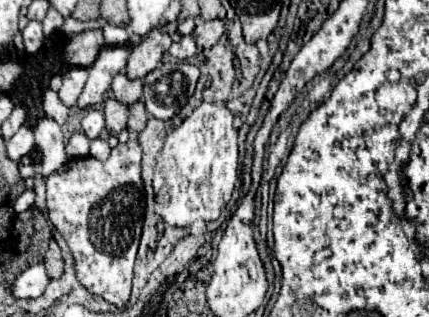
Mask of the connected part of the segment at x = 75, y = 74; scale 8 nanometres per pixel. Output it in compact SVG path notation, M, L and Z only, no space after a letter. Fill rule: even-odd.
M72 67L70 71L66 71L62 75L62 87L58 91L58 97L66 107L76 105L86 79L88 79L88 69L84 69L84 67Z

